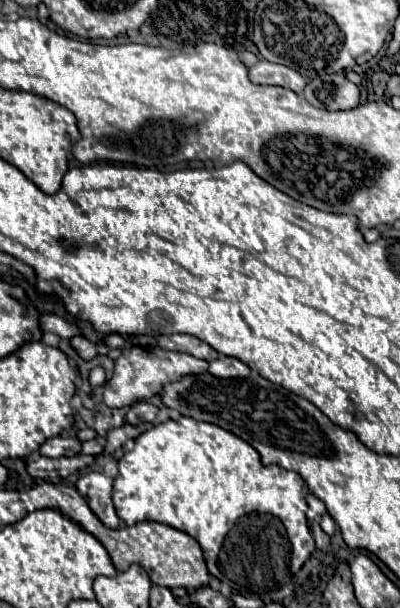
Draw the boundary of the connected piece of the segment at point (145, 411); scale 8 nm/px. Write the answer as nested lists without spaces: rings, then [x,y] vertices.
[[[139,402],[139,404],[135,404],[135,406],[131,406],[131,408],[129,408],[125,422],[129,422],[129,424],[153,422],[153,420],[155,420],[155,416],[157,416],[157,412],[159,412],[159,408],[157,408],[157,406],[149,404],[149,402]]]

